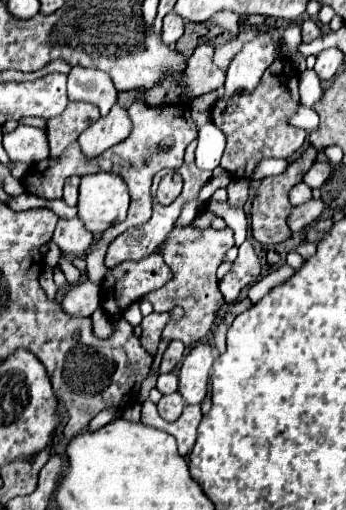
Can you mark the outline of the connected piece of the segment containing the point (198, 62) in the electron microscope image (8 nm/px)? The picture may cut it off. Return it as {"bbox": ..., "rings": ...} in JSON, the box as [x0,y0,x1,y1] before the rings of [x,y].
{"bbox":[184,43,226,97],"rings":[[[202,43],[188,59],[184,83],[190,95],[198,97],[198,95],[216,91],[224,85],[226,73],[212,63],[212,55],[214,55],[214,47],[210,43]]]}

